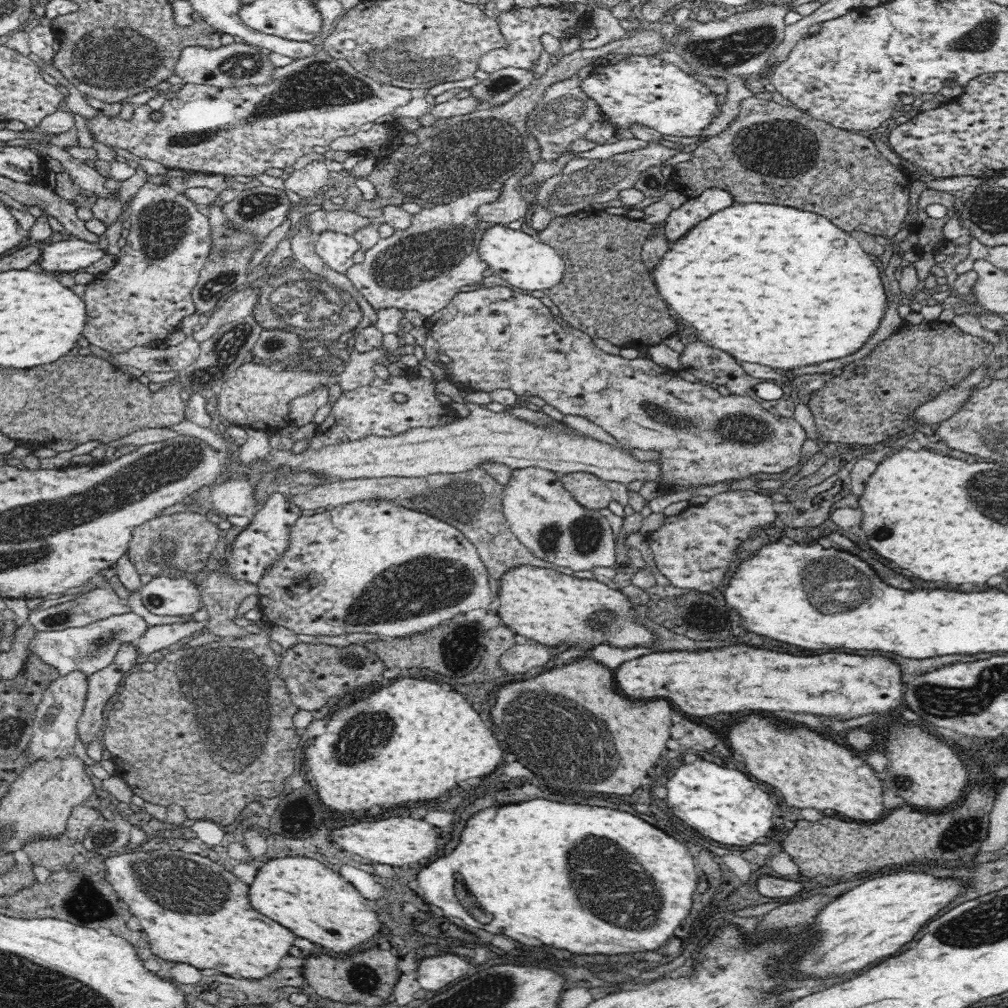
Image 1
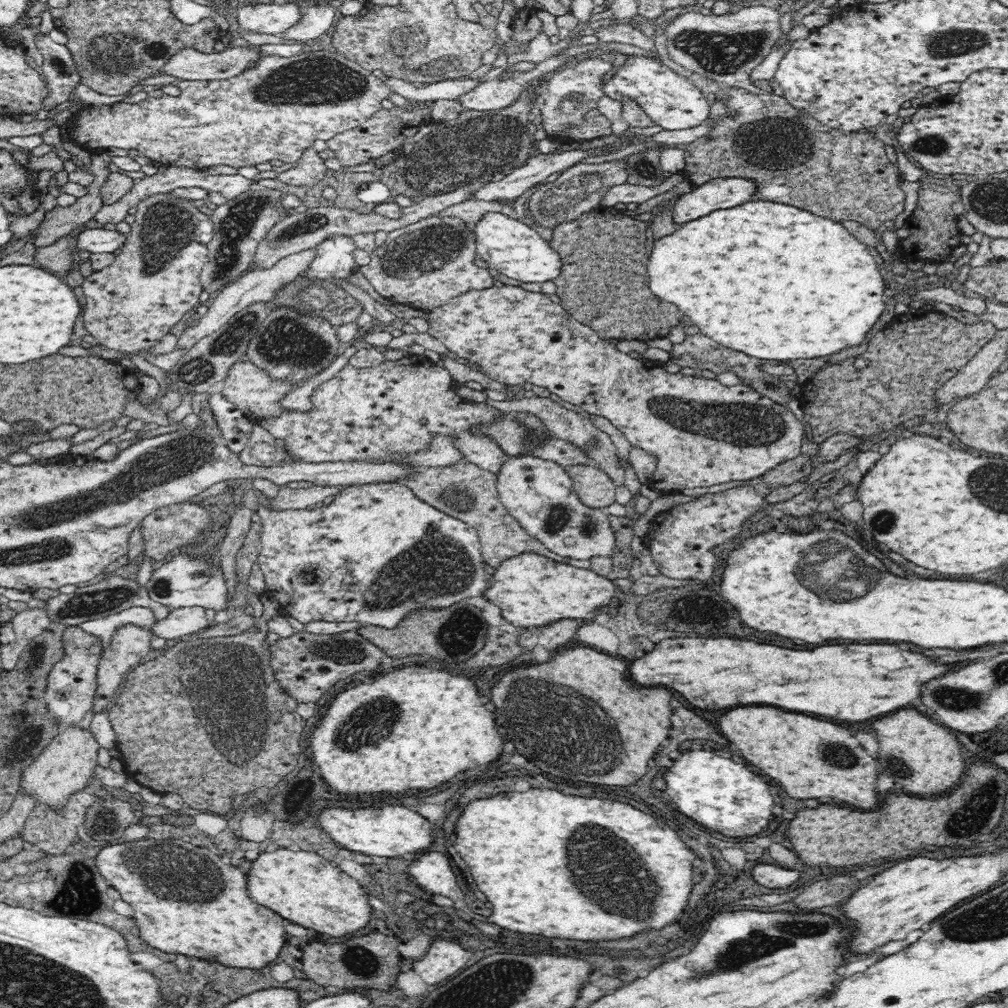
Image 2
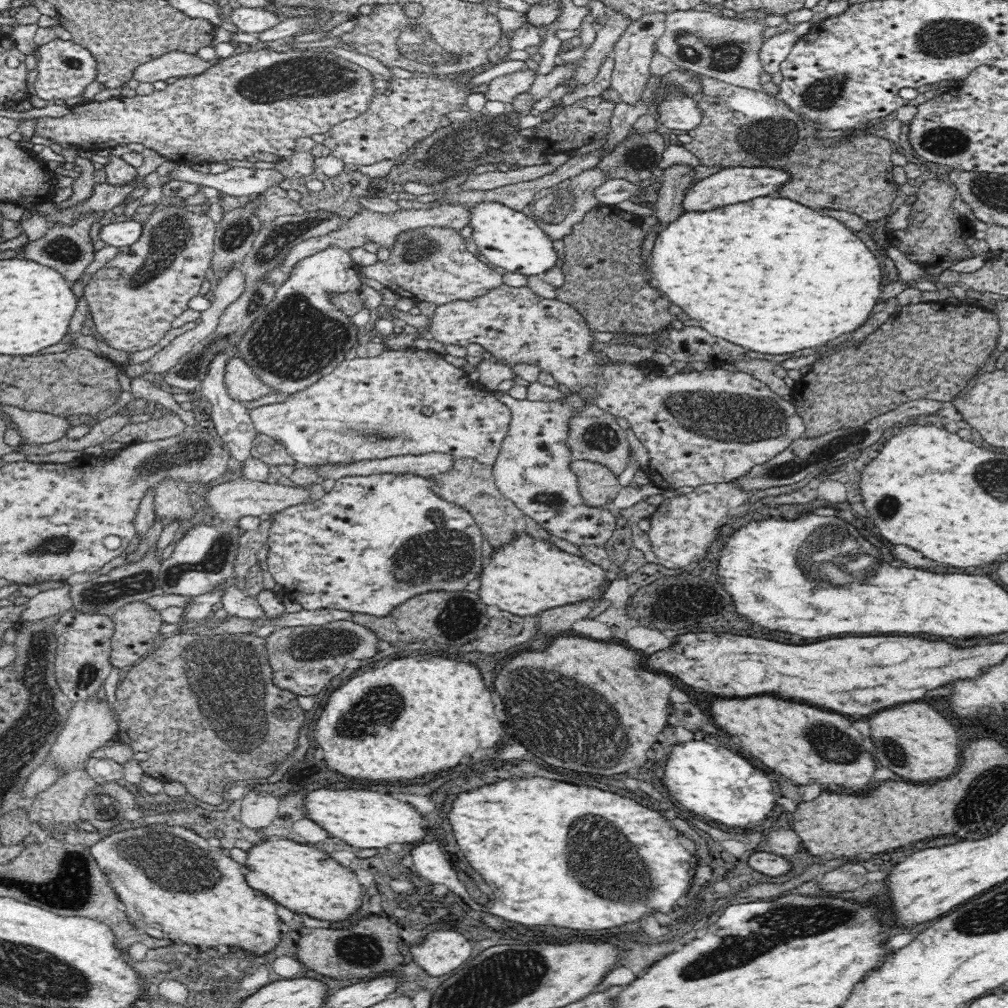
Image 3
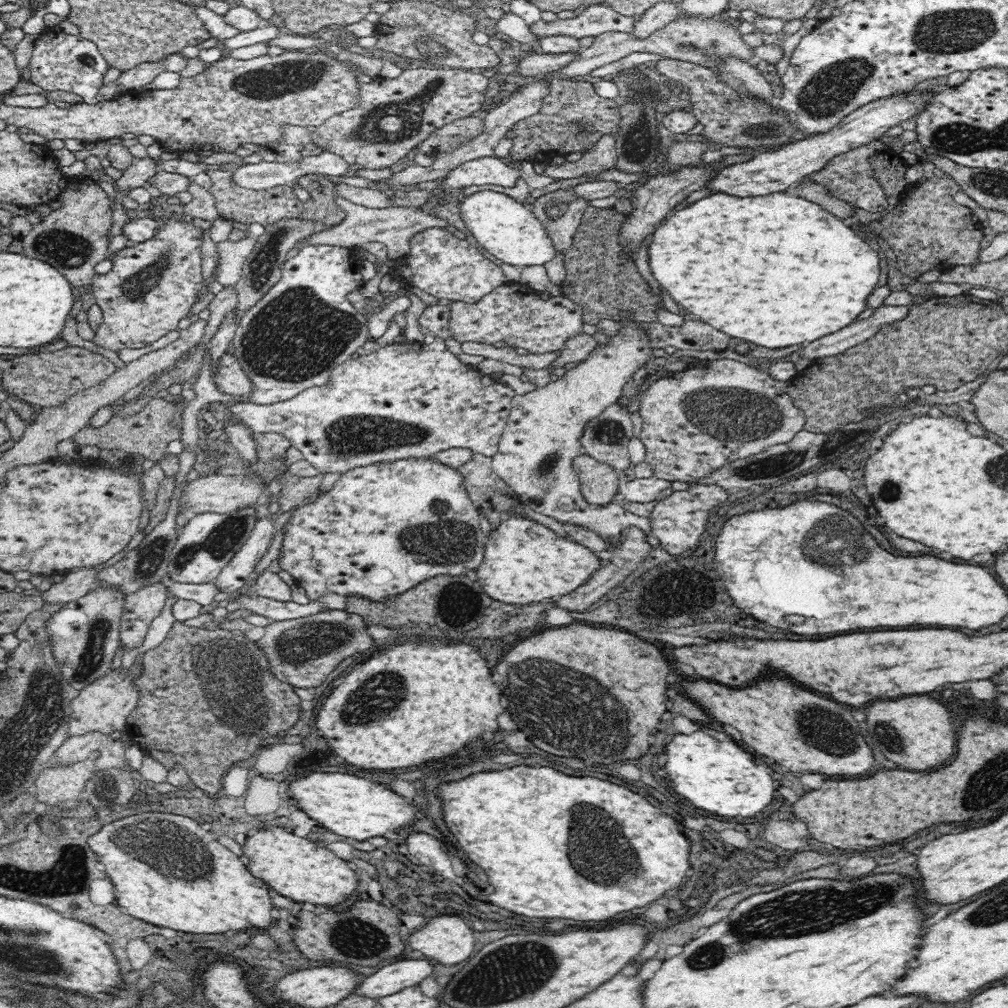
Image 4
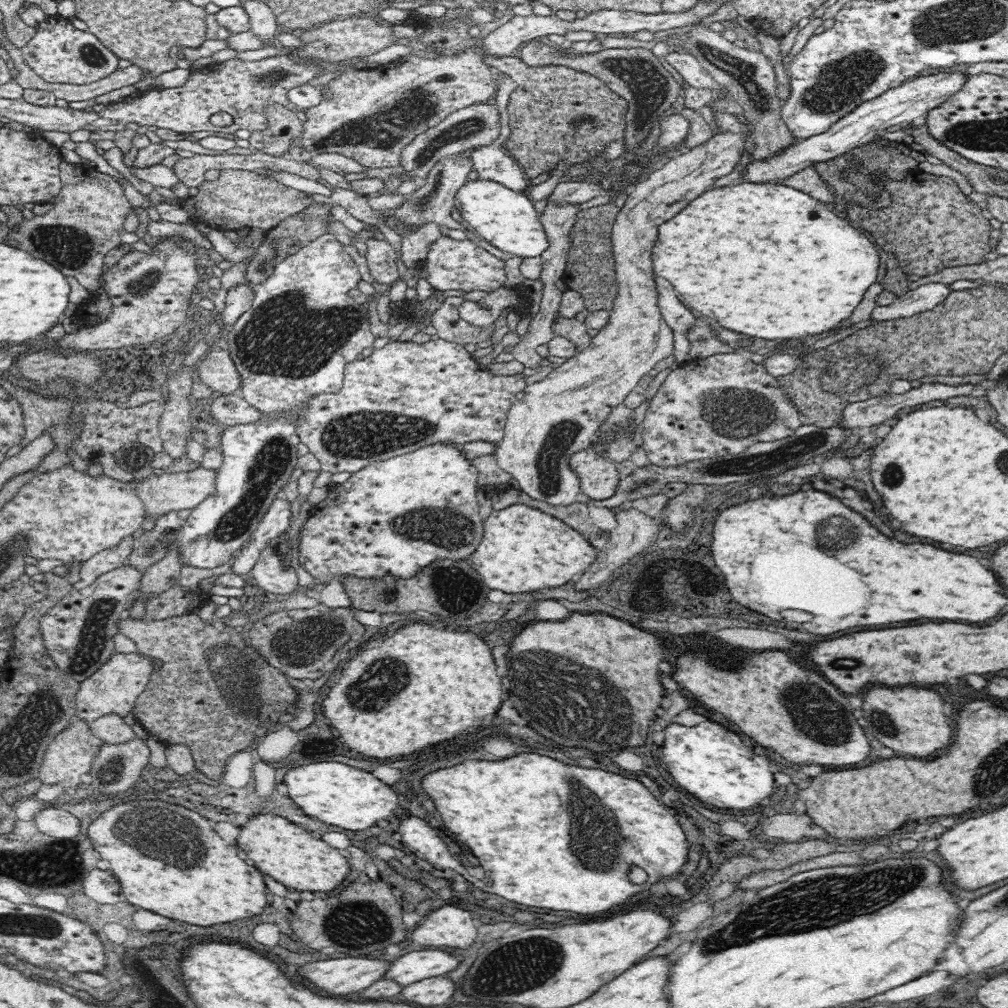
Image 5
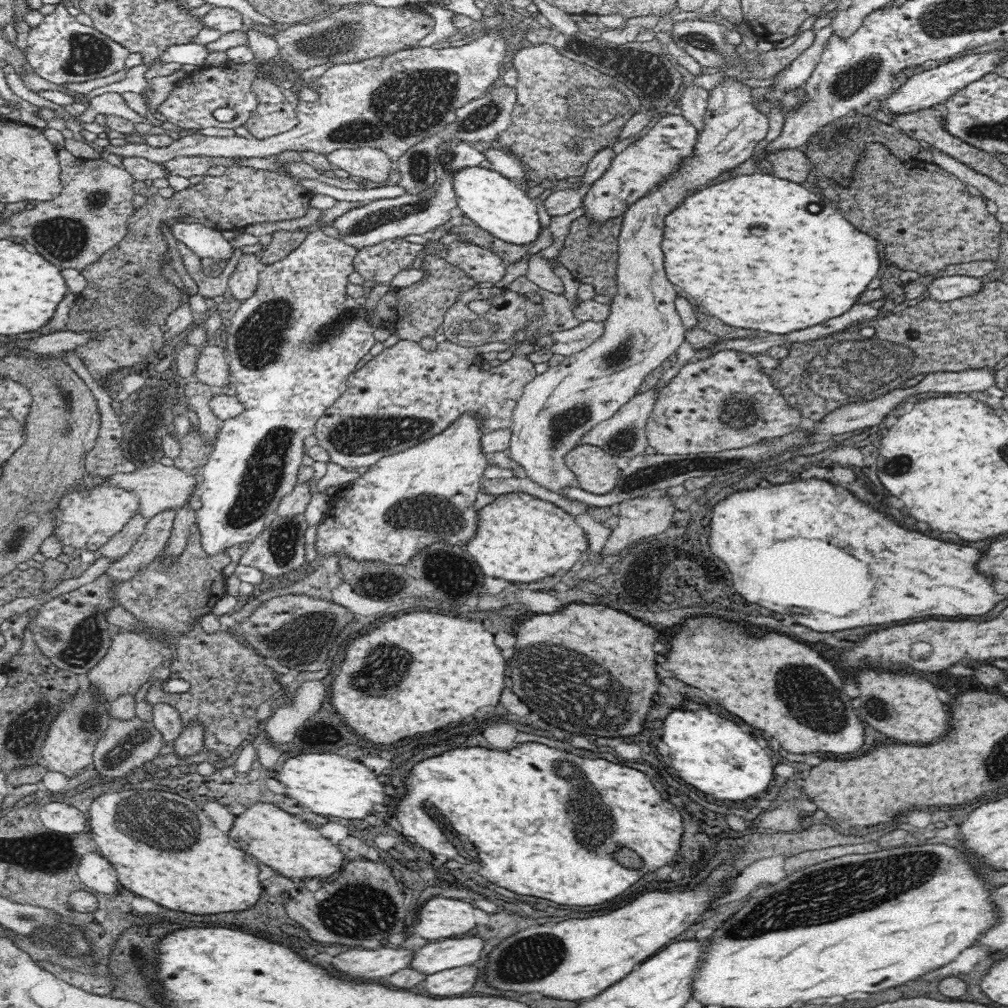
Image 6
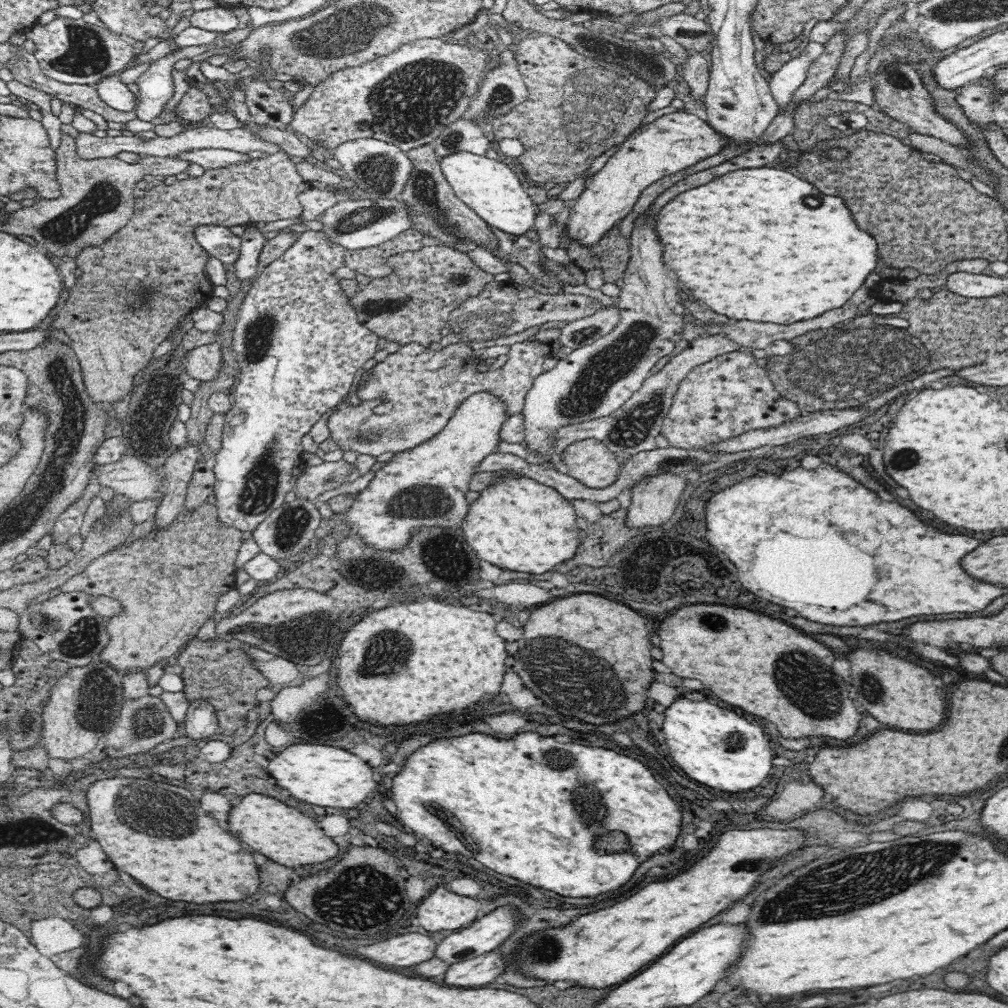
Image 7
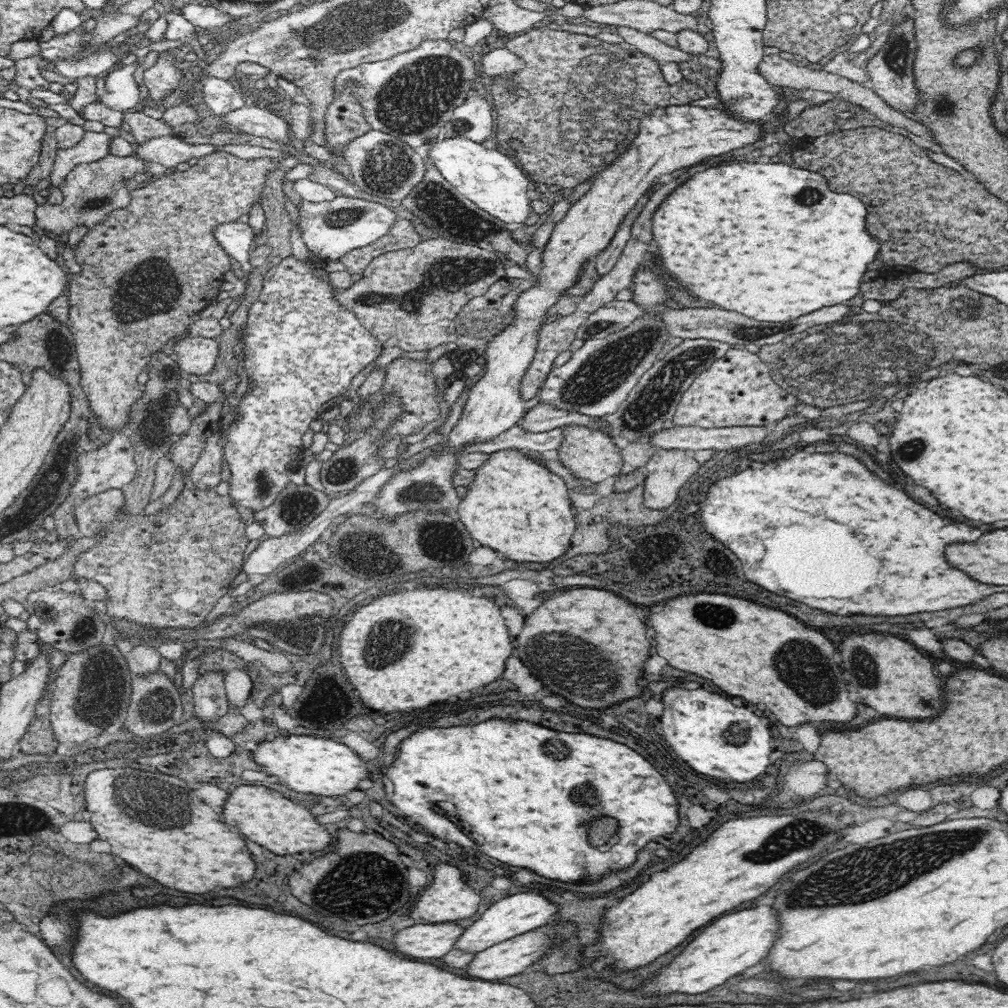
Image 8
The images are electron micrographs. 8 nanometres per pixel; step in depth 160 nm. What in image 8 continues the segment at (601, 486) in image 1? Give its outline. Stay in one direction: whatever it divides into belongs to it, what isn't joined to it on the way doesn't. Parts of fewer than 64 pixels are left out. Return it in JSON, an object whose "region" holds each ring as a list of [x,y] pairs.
{"region":[[[570,425],[563,427],[563,442],[557,448],[559,453],[559,462],[573,475],[585,481],[587,484],[598,484],[610,478],[610,476],[618,476],[620,468],[623,466],[622,455],[620,449],[612,438],[599,432],[598,428],[584,427],[580,425]]]}

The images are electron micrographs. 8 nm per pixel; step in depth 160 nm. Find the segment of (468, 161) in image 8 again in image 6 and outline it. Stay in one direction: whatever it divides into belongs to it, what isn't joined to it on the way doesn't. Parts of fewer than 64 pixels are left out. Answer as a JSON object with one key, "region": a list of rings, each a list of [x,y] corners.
{"region":[[[473,166],[454,173],[457,206],[477,226],[504,242],[530,245],[539,238],[541,224],[533,199],[516,183],[492,169]]]}

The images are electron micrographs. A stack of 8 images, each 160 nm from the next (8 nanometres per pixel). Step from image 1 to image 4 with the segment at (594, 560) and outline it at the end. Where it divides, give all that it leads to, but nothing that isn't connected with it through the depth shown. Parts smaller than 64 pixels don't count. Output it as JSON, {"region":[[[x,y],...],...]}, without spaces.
{"region":[[[625,320],[624,322],[620,322],[619,326],[621,327],[621,331],[611,337],[611,342],[608,346],[600,346],[598,345],[581,363],[578,363],[575,368],[572,368],[569,371],[566,371],[565,375],[561,378],[557,379],[555,382],[551,381],[546,386],[542,388],[537,388],[534,391],[527,392],[524,395],[515,395],[512,398],[511,411],[509,414],[508,422],[506,423],[504,433],[499,440],[498,452],[491,458],[491,467],[494,474],[498,475],[500,479],[502,479],[514,492],[520,503],[523,503],[526,506],[529,506],[530,509],[535,511],[536,513],[544,514],[546,516],[550,516],[556,521],[565,524],[573,524],[576,526],[580,526],[585,528],[587,531],[592,531],[602,539],[606,539],[608,537],[613,537],[619,535],[626,528],[631,527],[632,525],[642,528],[642,530],[650,530],[651,520],[646,518],[640,518],[640,516],[634,515],[630,512],[625,512],[624,508],[621,508],[616,501],[610,502],[606,505],[596,506],[591,505],[586,501],[581,493],[581,486],[579,483],[579,476],[573,469],[573,458],[580,456],[583,454],[582,445],[580,443],[580,436],[585,432],[584,428],[586,426],[586,422],[590,420],[590,418],[596,418],[598,414],[602,414],[602,410],[604,408],[608,408],[608,406],[616,404],[618,399],[620,398],[620,394],[622,394],[622,386],[626,384],[626,380],[636,372],[640,368],[640,366],[651,363],[649,360],[651,358],[651,354],[654,352],[654,348],[650,347],[650,343],[648,343],[648,339],[646,339],[646,333],[642,331],[642,329],[638,329],[639,324],[633,321]]]}

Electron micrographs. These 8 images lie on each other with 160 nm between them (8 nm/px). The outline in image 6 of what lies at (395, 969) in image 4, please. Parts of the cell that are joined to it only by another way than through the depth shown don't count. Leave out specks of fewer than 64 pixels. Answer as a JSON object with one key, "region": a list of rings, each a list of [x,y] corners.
{"region":[[[470,936],[431,941],[414,951],[408,967],[418,973],[434,974],[451,968],[472,965],[482,952],[482,938]]]}

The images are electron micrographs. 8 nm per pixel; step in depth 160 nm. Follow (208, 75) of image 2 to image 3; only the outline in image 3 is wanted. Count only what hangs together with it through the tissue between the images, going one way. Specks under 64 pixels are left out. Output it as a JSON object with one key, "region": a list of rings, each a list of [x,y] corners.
{"region":[[[172,51],[146,64],[138,65],[133,72],[133,78],[139,82],[164,81],[166,78],[191,77],[206,72],[216,62],[203,60],[196,54],[189,54],[182,51]]]}

